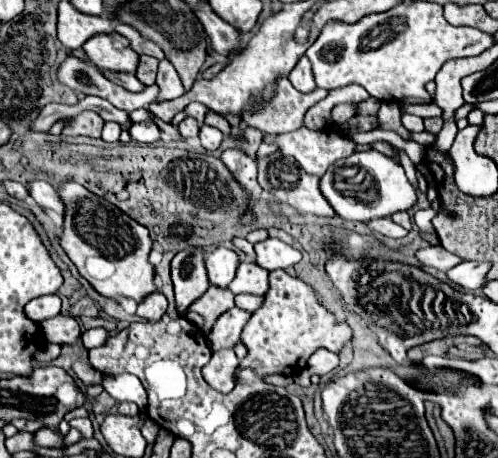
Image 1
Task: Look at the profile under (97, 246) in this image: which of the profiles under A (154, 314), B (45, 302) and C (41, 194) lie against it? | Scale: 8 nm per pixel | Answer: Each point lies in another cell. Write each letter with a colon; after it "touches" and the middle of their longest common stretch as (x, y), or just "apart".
A: touches (147, 295)
B: apart
C: touches (61, 201)

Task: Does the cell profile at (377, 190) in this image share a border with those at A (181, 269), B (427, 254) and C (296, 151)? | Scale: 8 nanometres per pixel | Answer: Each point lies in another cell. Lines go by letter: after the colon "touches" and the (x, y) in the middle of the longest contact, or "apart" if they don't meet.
A: apart
B: apart
C: touches (335, 162)

